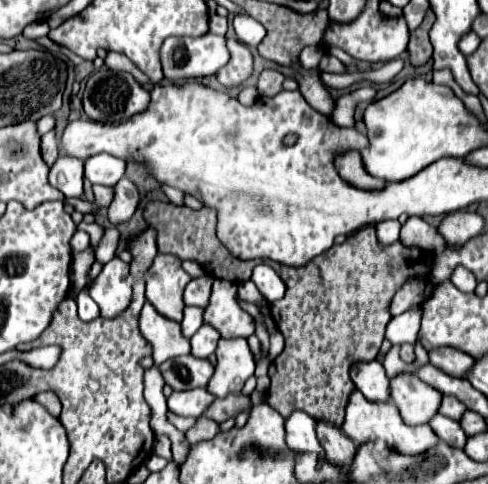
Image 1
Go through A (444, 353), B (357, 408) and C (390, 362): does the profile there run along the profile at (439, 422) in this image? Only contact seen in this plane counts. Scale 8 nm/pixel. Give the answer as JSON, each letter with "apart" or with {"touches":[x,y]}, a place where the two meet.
{"A":"apart","B":{"touches":[433,431]},"C":"apart"}

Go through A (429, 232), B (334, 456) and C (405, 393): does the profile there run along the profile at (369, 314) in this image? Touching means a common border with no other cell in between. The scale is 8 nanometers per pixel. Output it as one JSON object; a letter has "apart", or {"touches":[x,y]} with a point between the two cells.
{"A":{"touches":[416,246]},"B":{"touches":[328,421]},"C":"apart"}

